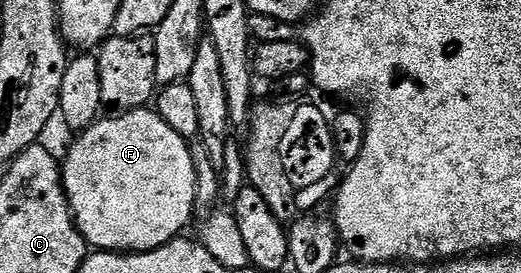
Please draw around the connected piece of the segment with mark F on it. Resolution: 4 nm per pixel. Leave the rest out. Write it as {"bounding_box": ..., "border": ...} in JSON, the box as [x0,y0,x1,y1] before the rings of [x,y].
{"bounding_box":[61,109,196,253],"border":[[[143,109],[141,111],[124,111],[115,114],[114,119],[99,118],[97,123],[86,128],[77,136],[78,139],[70,147],[70,152],[66,155],[66,160],[61,160],[62,187],[66,191],[66,199],[70,203],[70,211],[74,215],[74,223],[78,227],[78,232],[86,238],[87,244],[98,251],[108,251],[111,253],[137,253],[139,251],[154,251],[158,247],[163,247],[165,243],[179,238],[182,231],[194,219],[194,198],[196,197],[196,169],[192,161],[190,143],[176,133],[176,129],[168,126],[168,121],[159,117],[157,110]]]}

